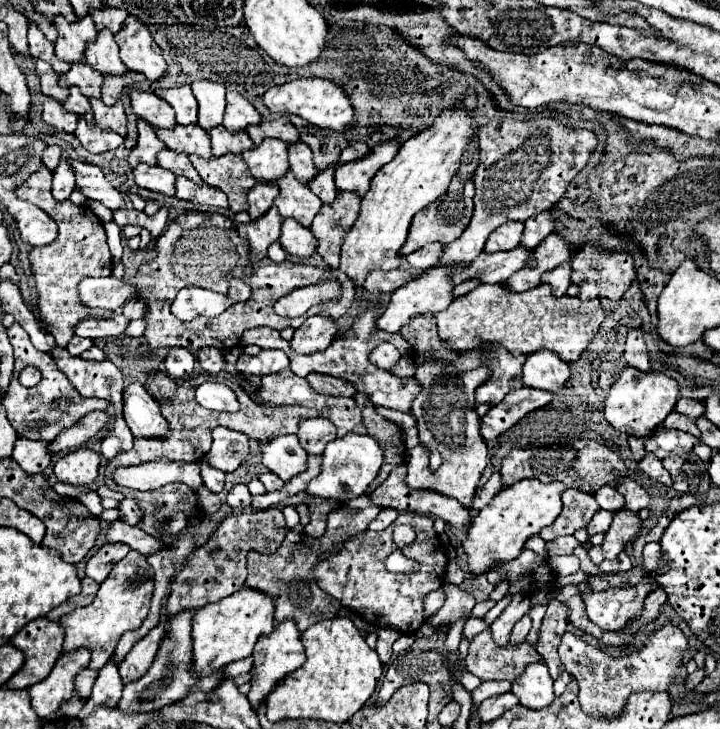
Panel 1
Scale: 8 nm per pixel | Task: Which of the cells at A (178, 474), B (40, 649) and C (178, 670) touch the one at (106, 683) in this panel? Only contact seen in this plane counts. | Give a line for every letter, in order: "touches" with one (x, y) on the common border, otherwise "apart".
A: apart
B: apart
C: touches (120, 695)

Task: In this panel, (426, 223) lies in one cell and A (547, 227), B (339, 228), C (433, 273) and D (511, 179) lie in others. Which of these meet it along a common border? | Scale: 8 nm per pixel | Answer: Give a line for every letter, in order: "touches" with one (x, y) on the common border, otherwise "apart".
A: apart
B: apart
C: apart
D: touches (467, 225)

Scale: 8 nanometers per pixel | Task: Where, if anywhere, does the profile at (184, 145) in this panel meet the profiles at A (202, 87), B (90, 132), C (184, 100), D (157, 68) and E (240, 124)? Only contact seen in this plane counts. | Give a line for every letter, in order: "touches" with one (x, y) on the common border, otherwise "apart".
A: touches (202, 128)
B: apart
C: touches (186, 125)
D: apart
E: apart

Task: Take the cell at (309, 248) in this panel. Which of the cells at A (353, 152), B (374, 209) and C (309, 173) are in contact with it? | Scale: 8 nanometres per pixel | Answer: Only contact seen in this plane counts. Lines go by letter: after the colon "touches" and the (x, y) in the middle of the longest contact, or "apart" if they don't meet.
A: apart
B: apart
C: apart

